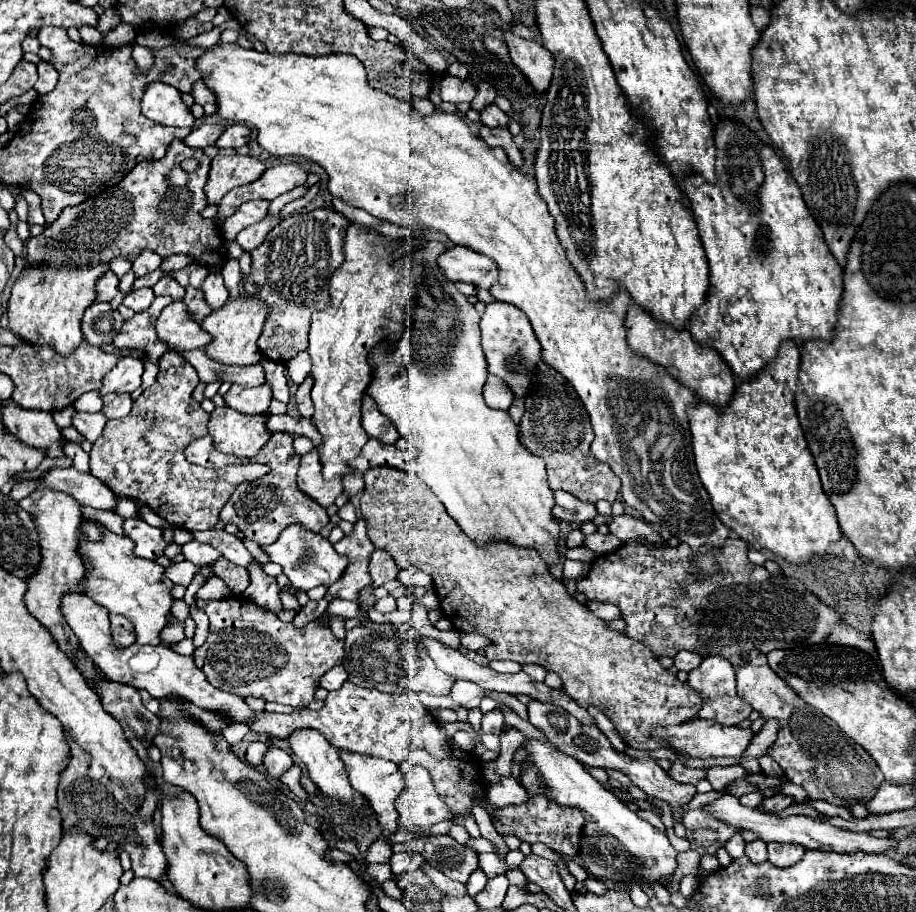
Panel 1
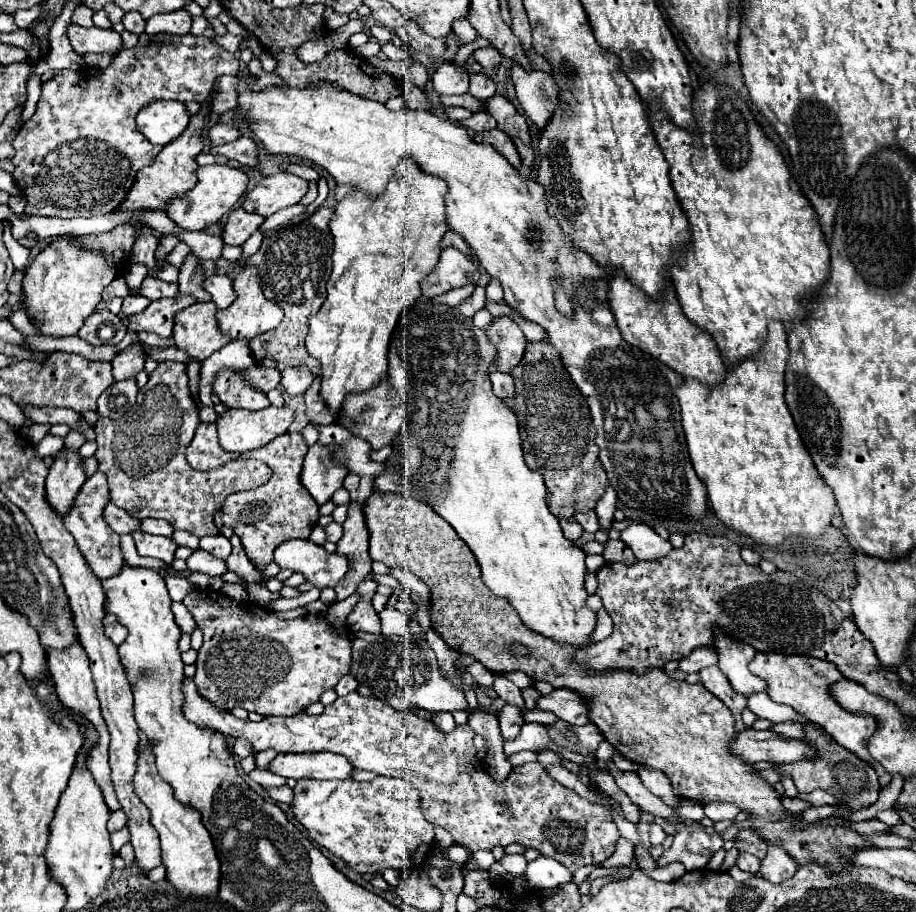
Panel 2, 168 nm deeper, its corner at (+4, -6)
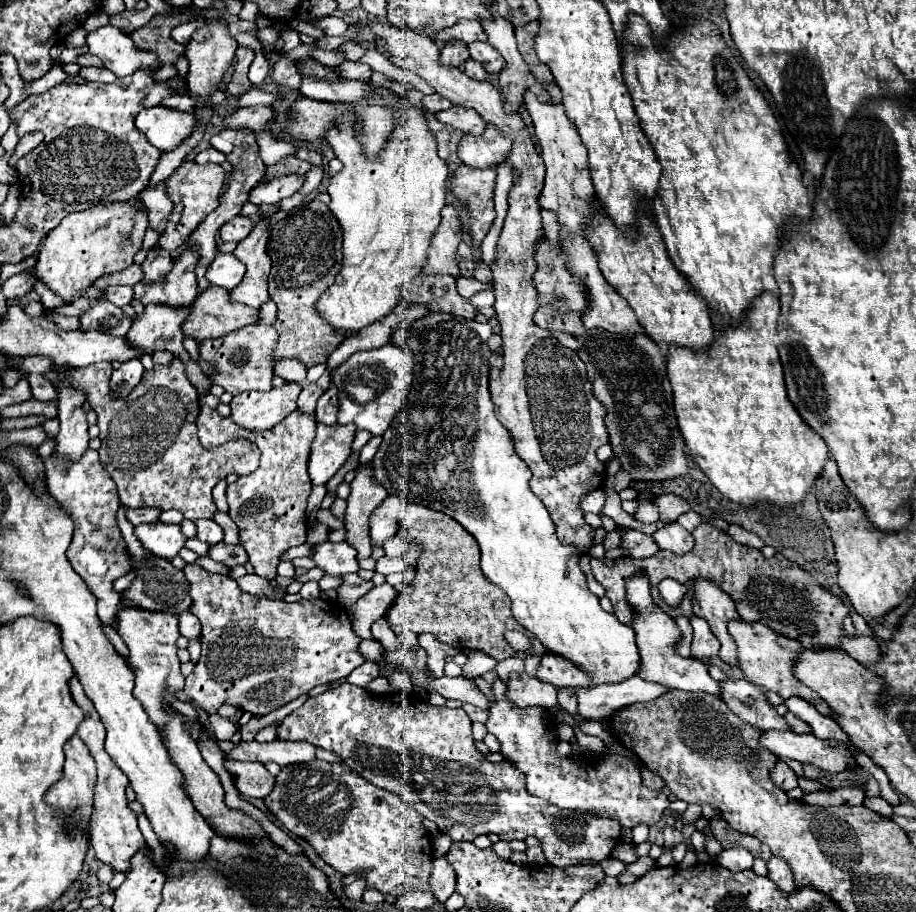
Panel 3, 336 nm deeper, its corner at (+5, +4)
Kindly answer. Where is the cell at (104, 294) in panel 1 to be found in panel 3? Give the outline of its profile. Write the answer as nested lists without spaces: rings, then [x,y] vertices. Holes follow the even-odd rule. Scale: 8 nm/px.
[[[132,264],[132,266],[128,266],[126,270],[118,272],[118,274],[108,274],[106,278],[98,278],[98,282],[94,282],[94,288],[106,290],[108,286],[116,286],[116,284],[136,286],[140,280],[142,280],[142,268],[138,264]]]

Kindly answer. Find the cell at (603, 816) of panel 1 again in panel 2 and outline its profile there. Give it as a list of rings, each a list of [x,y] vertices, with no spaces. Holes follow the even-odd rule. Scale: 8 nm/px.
[[[673,862],[673,864],[667,864],[667,868],[663,868],[661,880],[665,878],[665,882],[673,882],[673,880],[681,878],[683,874],[685,874],[685,868],[679,862]]]

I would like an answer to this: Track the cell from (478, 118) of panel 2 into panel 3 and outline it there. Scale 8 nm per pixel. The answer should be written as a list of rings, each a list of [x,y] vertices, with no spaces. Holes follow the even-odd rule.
[[[452,106],[444,112],[438,112],[436,118],[442,124],[452,126],[456,130],[462,130],[466,134],[482,134],[486,128],[486,122],[482,120],[482,116],[476,110],[470,110],[466,106]]]

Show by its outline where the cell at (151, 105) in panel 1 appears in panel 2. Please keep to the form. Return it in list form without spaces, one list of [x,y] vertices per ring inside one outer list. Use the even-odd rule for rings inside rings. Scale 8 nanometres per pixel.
[[[157,100],[137,114],[137,128],[151,144],[165,146],[189,126],[189,112],[181,102]]]

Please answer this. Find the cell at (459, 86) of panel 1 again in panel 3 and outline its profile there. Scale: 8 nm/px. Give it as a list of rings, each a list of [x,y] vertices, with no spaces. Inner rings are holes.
[[[446,42],[446,46],[440,52],[440,64],[442,66],[462,66],[468,60],[468,46],[462,42]]]

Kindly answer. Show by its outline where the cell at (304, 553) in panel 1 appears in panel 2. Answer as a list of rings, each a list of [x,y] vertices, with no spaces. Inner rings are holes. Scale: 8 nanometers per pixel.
[[[289,540],[275,550],[275,562],[281,568],[301,572],[313,586],[335,586],[347,572],[349,562],[341,554],[329,554],[323,546],[309,540]]]

